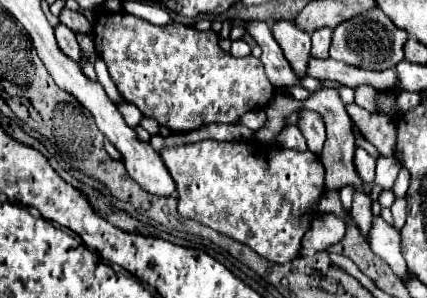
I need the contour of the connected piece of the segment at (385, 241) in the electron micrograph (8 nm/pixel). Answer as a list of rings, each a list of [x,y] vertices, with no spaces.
[[[373,215],[373,223],[367,235],[367,243],[371,247],[371,251],[381,257],[395,275],[399,275],[401,279],[405,279],[405,275],[409,273],[405,259],[401,255],[399,249],[399,231],[395,231],[383,217]]]

